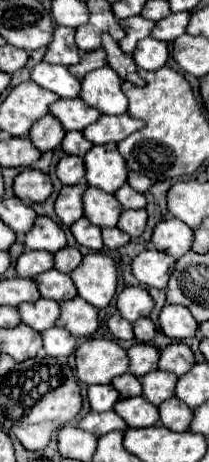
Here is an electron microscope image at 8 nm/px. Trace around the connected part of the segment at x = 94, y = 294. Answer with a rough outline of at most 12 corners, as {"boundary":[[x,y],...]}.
{"boundary":[[106,253],[86,255],[70,277],[78,295],[104,309],[118,273]]}

